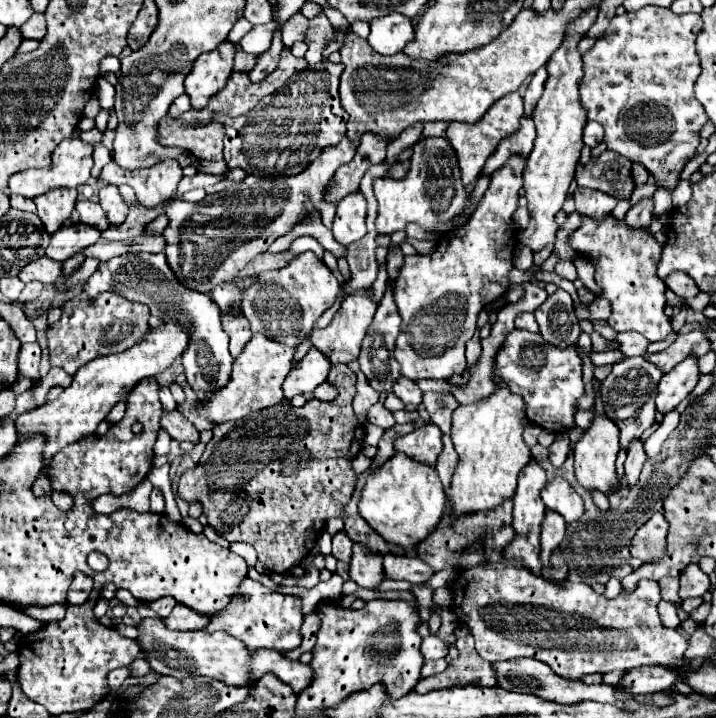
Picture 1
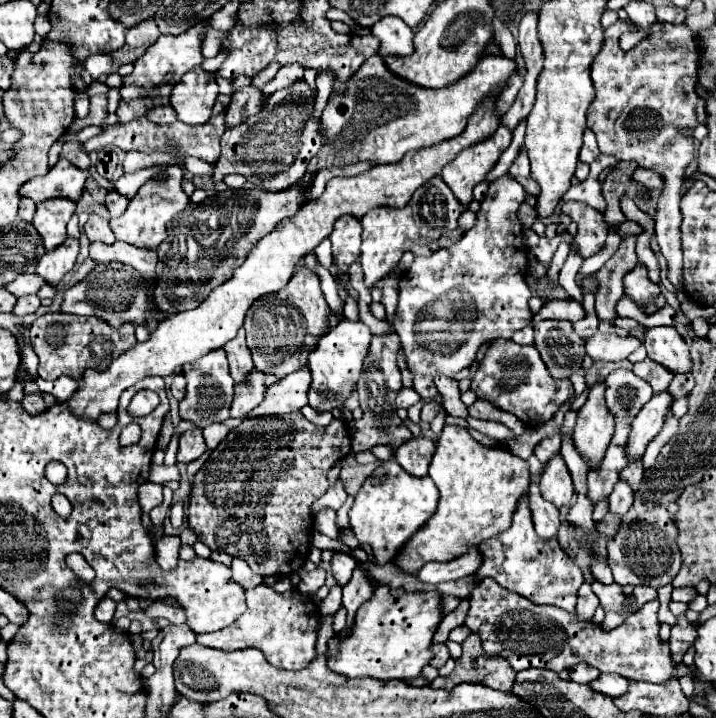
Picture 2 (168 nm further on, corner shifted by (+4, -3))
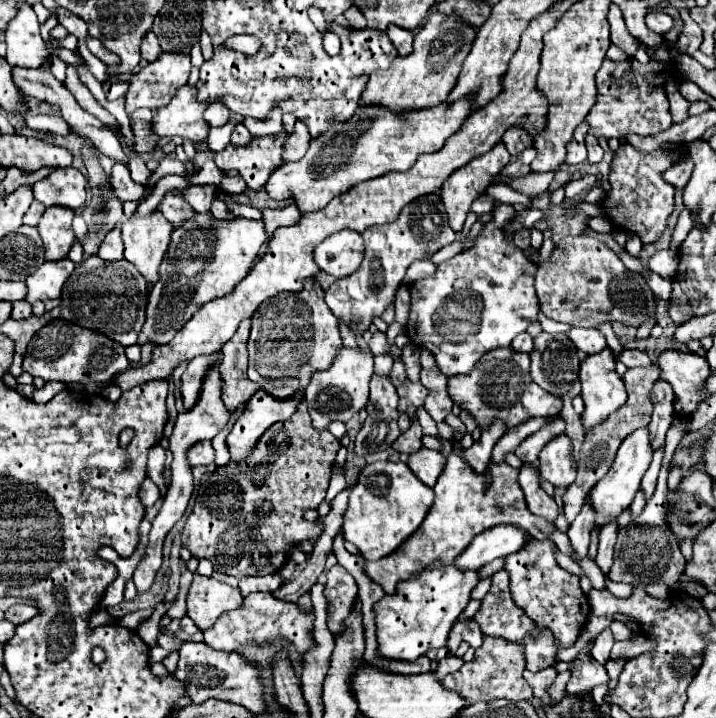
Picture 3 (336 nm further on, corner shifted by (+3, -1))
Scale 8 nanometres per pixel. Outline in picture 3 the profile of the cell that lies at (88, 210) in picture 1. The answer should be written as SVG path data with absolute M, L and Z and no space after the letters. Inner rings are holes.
M113 229L113 233L107 233L105 241L101 243L99 257L105 261L117 261L123 259L123 241L121 241L121 231Z

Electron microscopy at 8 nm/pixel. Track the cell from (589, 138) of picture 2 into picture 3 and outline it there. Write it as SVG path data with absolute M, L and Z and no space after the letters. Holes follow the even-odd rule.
M591 133L587 135L587 151L589 151L589 163L599 163L601 159L603 159L603 149L601 149L601 145L597 143L597 137L593 137Z

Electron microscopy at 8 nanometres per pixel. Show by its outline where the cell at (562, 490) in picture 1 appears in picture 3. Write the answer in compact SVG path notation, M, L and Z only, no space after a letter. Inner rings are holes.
M567 433L551 439L539 453L539 471L541 477L553 483L557 489L567 489L575 481L575 459L573 445Z

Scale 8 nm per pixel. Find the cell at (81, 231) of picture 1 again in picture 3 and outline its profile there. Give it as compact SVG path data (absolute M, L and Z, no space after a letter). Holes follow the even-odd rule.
M53 261L53 263L43 263L25 283L27 283L27 295L25 299L29 303L35 301L47 301L47 299L59 299L63 283L69 279L73 273L75 265L67 261Z

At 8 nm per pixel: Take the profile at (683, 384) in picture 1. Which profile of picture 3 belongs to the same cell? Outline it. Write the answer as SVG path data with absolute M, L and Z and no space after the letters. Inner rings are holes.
M637 429L637 433L629 435L621 443L609 473L603 479L597 481L597 485L593 487L593 491L589 495L589 505L595 511L595 527L597 529L601 529L603 525L615 521L633 503L635 493L639 491L641 477L645 475L647 467L651 465L651 457L653 457L653 451L649 449L649 433L647 433L647 429Z

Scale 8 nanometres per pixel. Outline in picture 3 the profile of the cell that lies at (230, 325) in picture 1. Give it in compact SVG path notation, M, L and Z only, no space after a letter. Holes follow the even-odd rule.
M251 319L239 323L237 333L221 349L223 359L219 363L219 373L223 379L223 403L229 413L235 413L245 405L261 387L247 379L247 339L249 339Z

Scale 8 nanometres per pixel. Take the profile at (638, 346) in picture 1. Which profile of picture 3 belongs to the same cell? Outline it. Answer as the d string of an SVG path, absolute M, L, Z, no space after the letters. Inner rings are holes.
M571 327L567 331L567 337L573 341L577 351L581 353L599 353L605 347L605 337L599 329L581 329L581 327Z

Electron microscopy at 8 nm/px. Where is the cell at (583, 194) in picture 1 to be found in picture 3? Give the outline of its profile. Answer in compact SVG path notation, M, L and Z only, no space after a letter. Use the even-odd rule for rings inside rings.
M567 237L559 247L561 251L553 251L535 273L535 289L545 317L571 327L597 327L615 321L639 327L655 317L655 293L643 277L639 281L639 275L625 269L607 245L591 237Z

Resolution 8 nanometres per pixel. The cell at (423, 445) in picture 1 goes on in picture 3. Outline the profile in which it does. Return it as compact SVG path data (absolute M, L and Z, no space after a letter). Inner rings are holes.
M423 447L421 451L409 455L409 469L417 475L417 479L421 479L427 487L435 487L437 477L443 473L445 469L445 455L439 451L431 451L427 447Z

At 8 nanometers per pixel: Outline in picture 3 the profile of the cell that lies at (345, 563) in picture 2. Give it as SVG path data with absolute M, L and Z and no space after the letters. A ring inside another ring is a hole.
M335 565L327 571L325 599L327 599L327 629L333 635L339 635L347 629L345 619L349 617L357 599L357 583L353 575L341 565Z

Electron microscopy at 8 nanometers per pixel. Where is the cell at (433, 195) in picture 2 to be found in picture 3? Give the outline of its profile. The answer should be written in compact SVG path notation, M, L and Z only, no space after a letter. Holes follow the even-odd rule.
M425 195L403 207L399 217L393 223L377 225L377 229L367 229L363 233L365 239L365 259L361 269L353 273L353 277L345 277L335 281L325 291L325 303L333 311L337 319L341 319L357 337L361 337L371 325L373 317L381 317L381 313L395 303L395 293L403 283L407 267L417 259L429 259L439 249L451 245L455 241L453 229L449 229L445 207L441 205L439 195Z

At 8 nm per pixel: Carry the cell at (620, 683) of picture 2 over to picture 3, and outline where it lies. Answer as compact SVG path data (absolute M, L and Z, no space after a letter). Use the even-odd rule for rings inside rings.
M583 647L579 655L573 659L569 665L571 679L567 681L567 693L581 693L581 691L591 691L593 687L601 683L609 683L609 675L601 663L597 663L591 655L589 649Z

